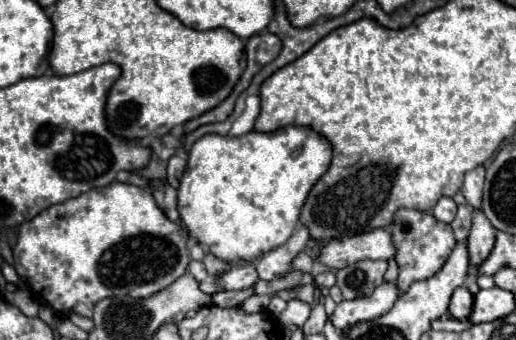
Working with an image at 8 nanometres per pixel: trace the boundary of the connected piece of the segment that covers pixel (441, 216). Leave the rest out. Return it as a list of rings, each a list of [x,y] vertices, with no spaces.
[[[441,198],[433,208],[433,216],[443,222],[451,222],[455,214],[457,214],[457,204],[451,198]]]

